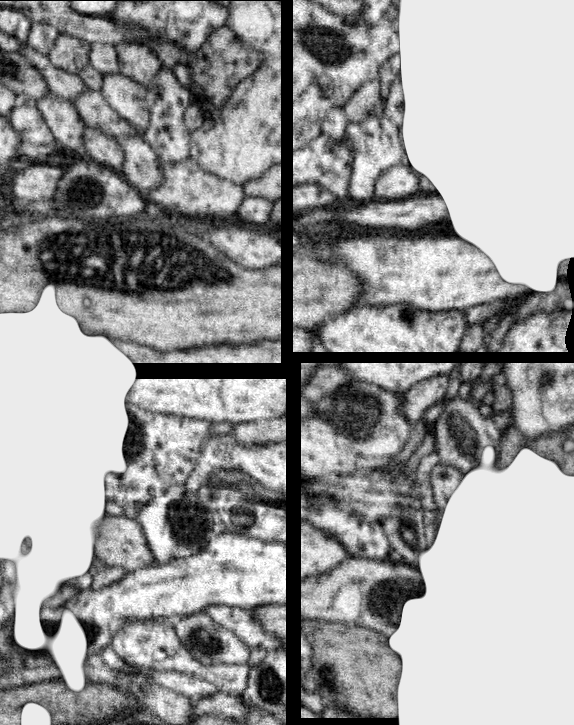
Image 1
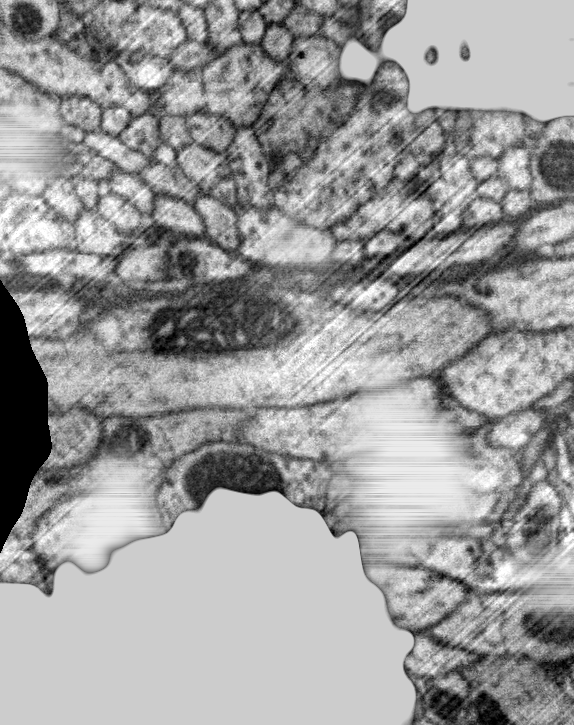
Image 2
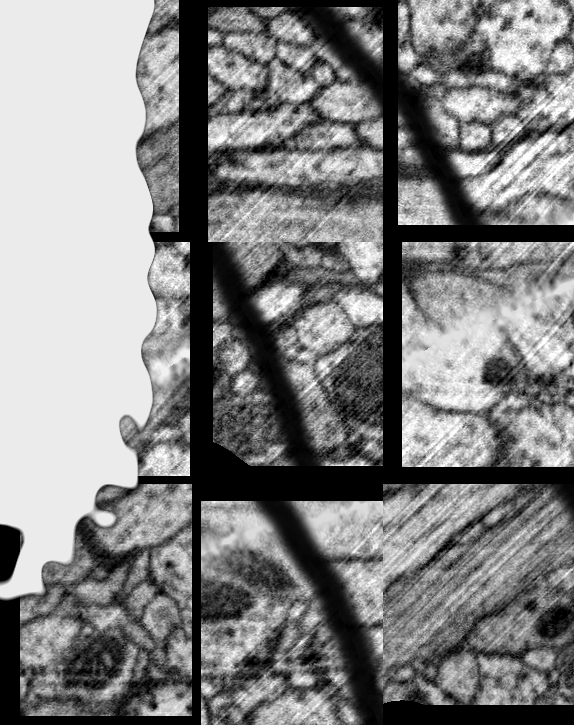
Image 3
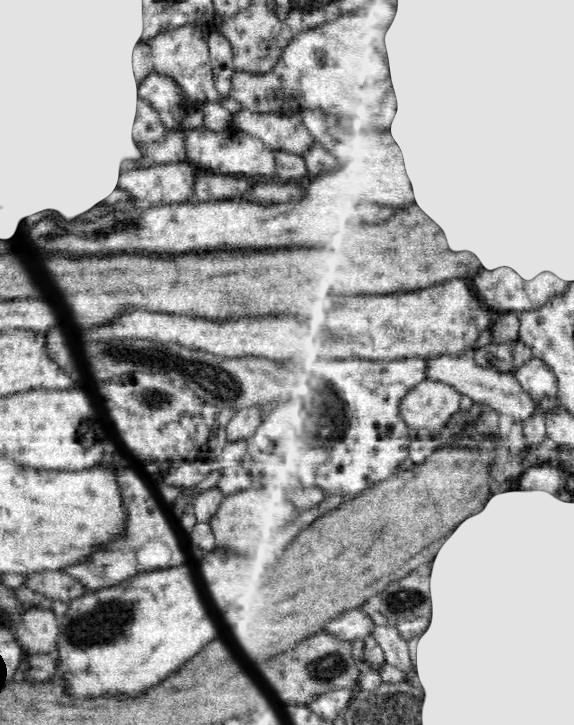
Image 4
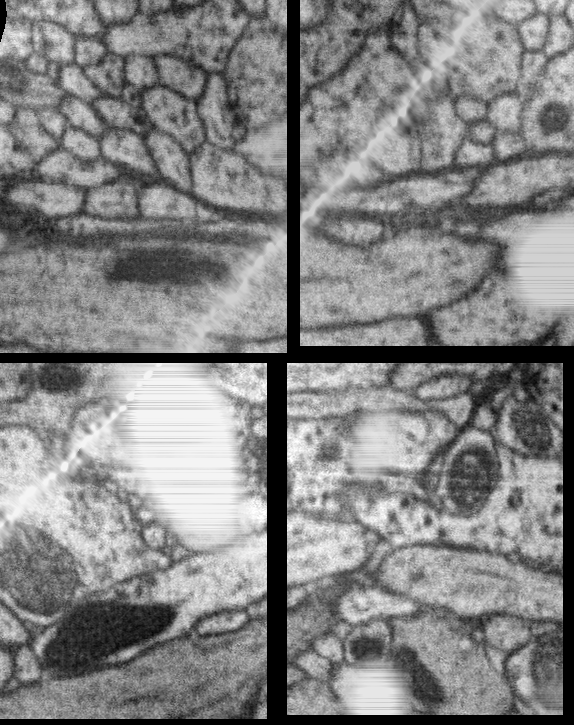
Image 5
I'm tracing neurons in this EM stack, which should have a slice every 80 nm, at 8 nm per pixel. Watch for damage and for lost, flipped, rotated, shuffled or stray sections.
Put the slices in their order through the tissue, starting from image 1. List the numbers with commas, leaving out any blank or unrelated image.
1, 2, 5, 3, 4

